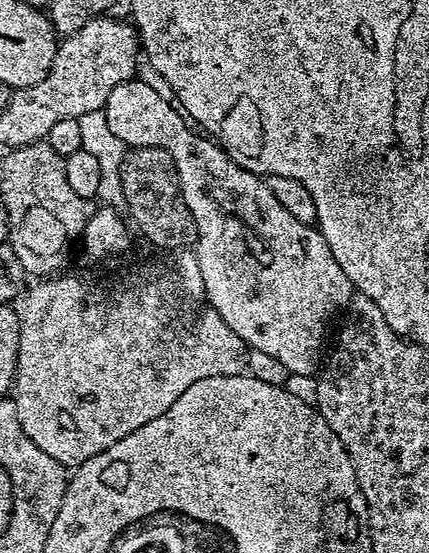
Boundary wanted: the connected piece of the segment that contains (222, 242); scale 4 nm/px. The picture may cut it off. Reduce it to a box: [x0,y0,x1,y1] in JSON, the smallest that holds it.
[105,81,353,375]

